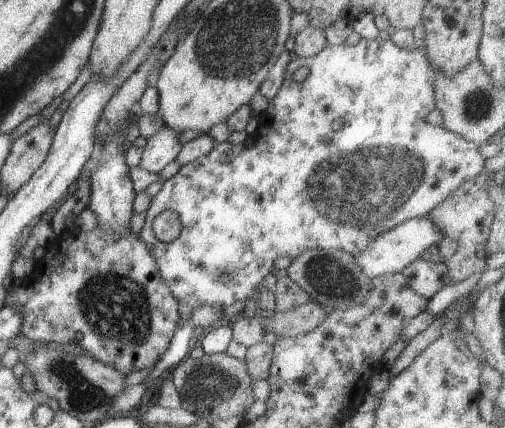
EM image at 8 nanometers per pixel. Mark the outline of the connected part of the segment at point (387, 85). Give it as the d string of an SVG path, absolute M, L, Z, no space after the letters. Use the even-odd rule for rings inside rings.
M379 37L372 40L361 38L355 46L349 46L346 43L336 46L328 44L316 56L306 58L300 58L292 53L281 88L275 97L268 101L263 115L257 117L258 128L253 136L254 141L249 146L241 143L233 145L227 141L217 142L207 155L202 155L194 162L183 164L173 177L163 181L162 189L151 198L144 226L137 235L142 238L156 259L159 275L175 299L178 302L184 301L187 305L191 305L193 310L201 305L212 305L217 309L222 309L220 322L230 323L242 314L253 310L254 299L258 290L262 288L261 281L271 273L271 268L274 267L277 257L296 258L308 249L314 251L318 249L343 250L356 256L378 235L407 220L427 216L464 181L477 177L485 167L485 160L480 150L481 145L467 141L459 134L454 134L441 126L432 125L425 120L425 117L436 109L434 94L436 74L437 71L431 67L426 53L420 48L415 47L409 51L399 48L391 38L388 40L382 40ZM303 66L308 67L310 73L303 82L295 82L292 78L293 72ZM165 209L175 211L182 223L181 233L172 242L161 242L155 238L151 226L153 219Z

